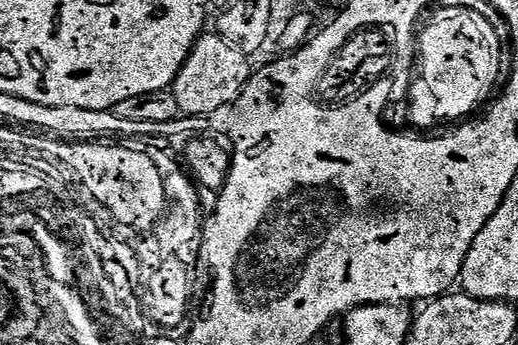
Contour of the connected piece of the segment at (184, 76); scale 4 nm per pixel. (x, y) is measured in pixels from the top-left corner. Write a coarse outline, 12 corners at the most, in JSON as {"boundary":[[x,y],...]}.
{"boundary":[[200,36],[175,77],[184,117],[232,106],[253,74],[248,54]]}

